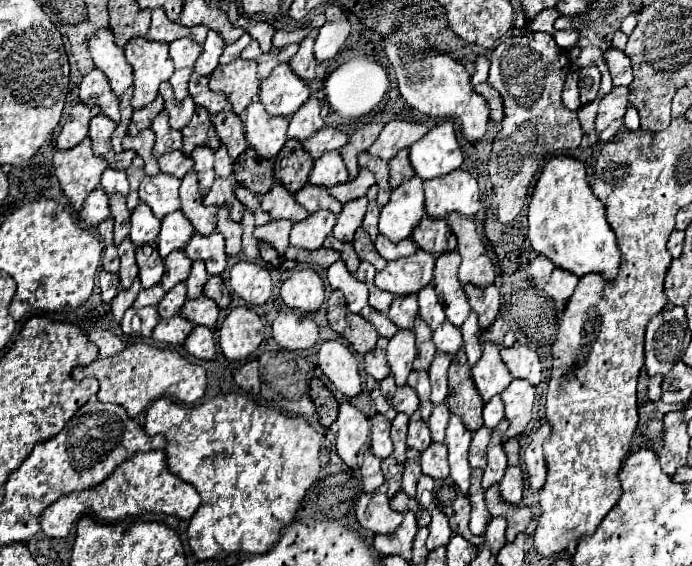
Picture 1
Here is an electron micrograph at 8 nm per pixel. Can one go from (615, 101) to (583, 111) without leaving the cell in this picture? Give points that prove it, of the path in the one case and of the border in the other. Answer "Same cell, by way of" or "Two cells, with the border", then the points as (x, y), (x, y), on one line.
Two cells, with the border (599, 137), (595, 135), (595, 121), (597, 118), (598, 108), (600, 105), (600, 97)

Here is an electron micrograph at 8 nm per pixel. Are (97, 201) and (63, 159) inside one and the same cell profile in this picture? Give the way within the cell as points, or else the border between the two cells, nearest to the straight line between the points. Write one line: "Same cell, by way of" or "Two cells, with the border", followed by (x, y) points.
Two cells, with the border (78, 211), (81, 210), (84, 200), (87, 199), (88, 194), (92, 193), (92, 190), (101, 187)

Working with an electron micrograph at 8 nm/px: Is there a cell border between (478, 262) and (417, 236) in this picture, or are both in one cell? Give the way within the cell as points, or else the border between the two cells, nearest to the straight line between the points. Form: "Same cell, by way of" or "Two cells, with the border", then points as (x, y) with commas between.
Two cells, with the border (445, 218), (447, 220), (448, 226), (450, 226), (451, 228), (451, 231), (456, 235), (456, 249)

